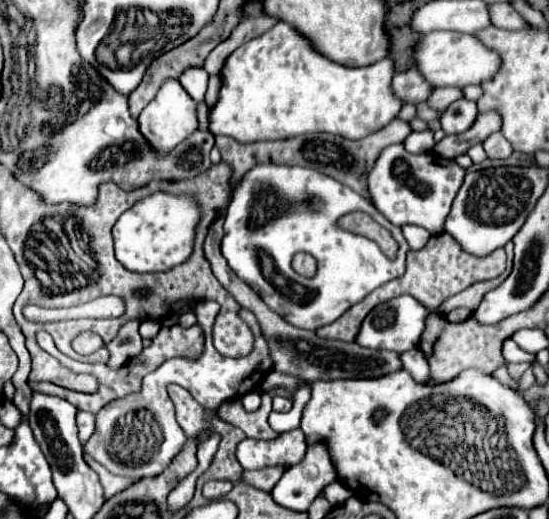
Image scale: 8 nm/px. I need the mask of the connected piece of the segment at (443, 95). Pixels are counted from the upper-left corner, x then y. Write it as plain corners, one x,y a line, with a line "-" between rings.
444,86
444,88
436,88
436,90
432,92
432,98
428,98
428,104
430,104
432,108
436,108
438,112
442,112
442,110
446,110
452,102
456,102
456,100
460,100
460,98
464,98
462,88

